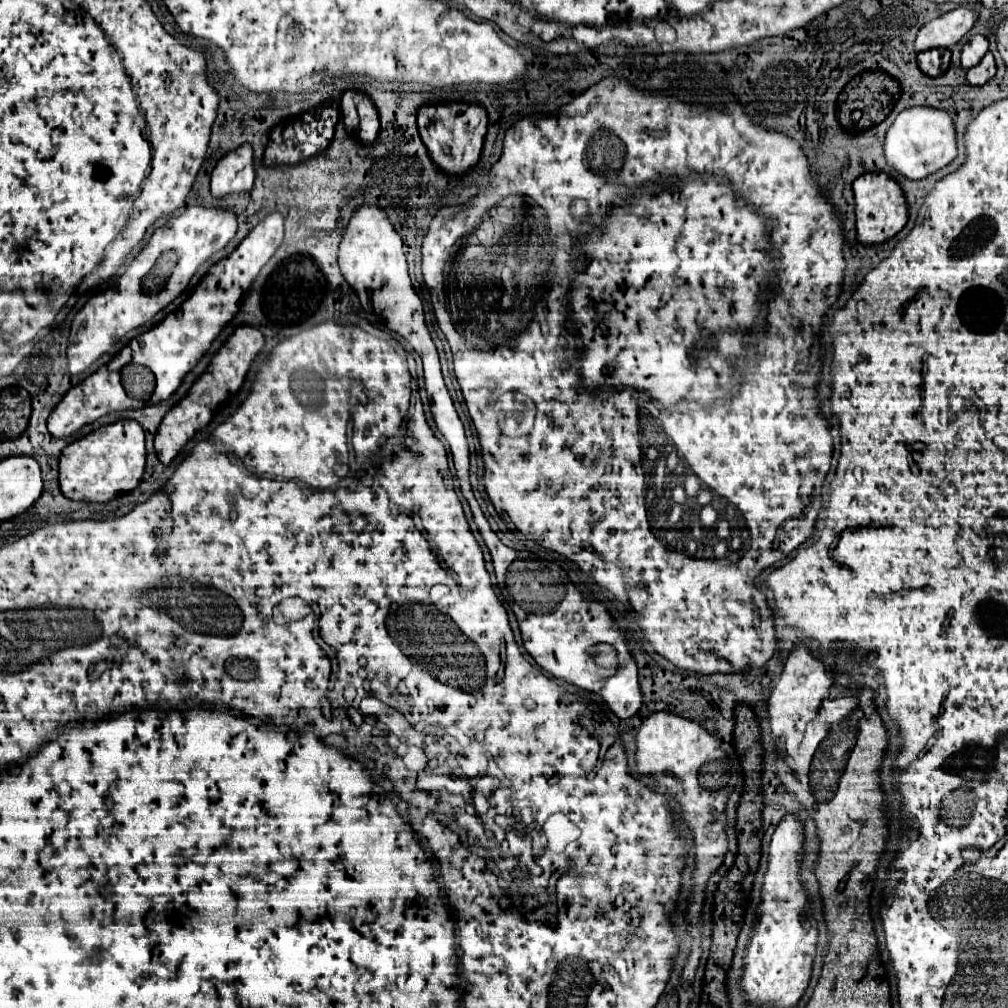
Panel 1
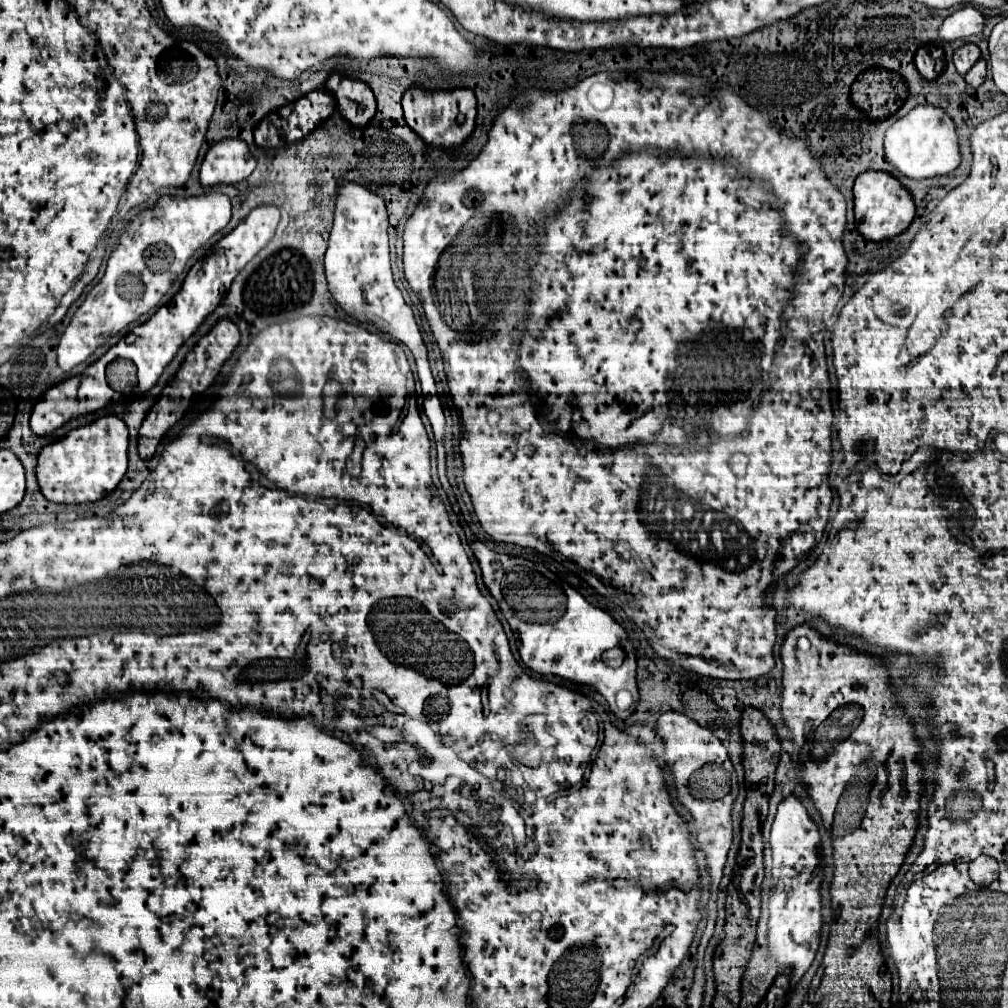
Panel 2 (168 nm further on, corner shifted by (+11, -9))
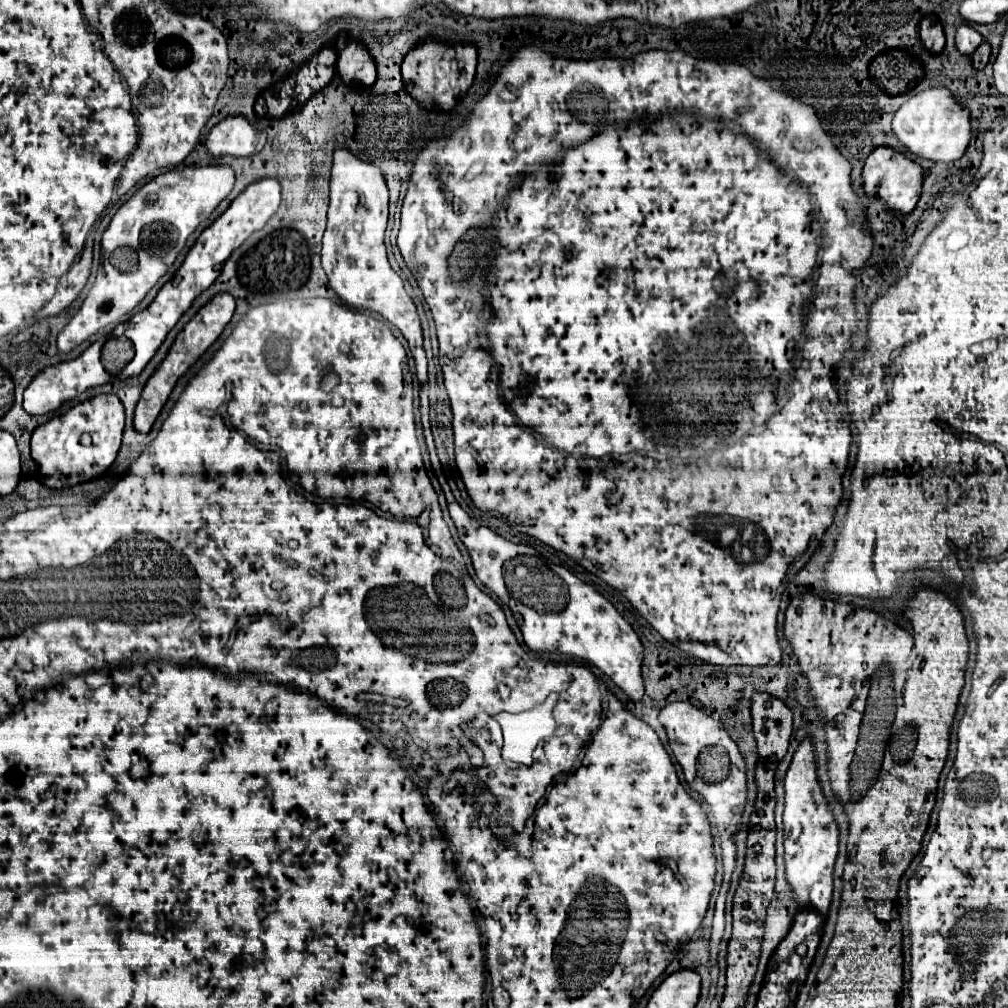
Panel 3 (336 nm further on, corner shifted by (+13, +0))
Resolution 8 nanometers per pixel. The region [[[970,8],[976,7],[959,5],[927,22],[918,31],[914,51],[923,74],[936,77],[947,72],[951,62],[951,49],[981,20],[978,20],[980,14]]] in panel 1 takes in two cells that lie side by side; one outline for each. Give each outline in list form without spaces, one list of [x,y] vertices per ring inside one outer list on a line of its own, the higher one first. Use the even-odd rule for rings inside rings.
[[[959,5],[957,8],[946,12],[946,14],[942,14],[940,17],[936,17],[935,20],[931,20],[925,24],[921,30],[918,31],[917,37],[914,41],[914,51],[916,53],[920,53],[924,50],[931,50],[933,48],[948,48],[952,49],[955,44],[960,41],[967,32],[971,30],[971,28],[977,24],[979,24],[980,20],[978,20],[978,12],[976,10],[970,10],[972,7],[970,5]]]
[[[933,48],[917,53],[917,63],[920,71],[931,77],[940,76],[947,72],[950,66],[951,49]]]

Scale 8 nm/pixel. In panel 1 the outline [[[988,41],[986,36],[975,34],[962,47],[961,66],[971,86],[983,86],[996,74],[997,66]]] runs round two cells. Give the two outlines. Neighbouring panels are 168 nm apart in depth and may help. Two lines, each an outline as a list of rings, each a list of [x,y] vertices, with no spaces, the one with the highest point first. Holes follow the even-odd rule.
[[[975,34],[964,44],[961,51],[961,66],[964,71],[968,71],[982,61],[984,55],[990,51],[988,41],[986,36]]]
[[[988,51],[982,58],[981,62],[978,62],[976,66],[966,71],[967,84],[971,86],[983,86],[994,74],[996,74],[997,66],[995,64],[994,56],[992,52]]]

